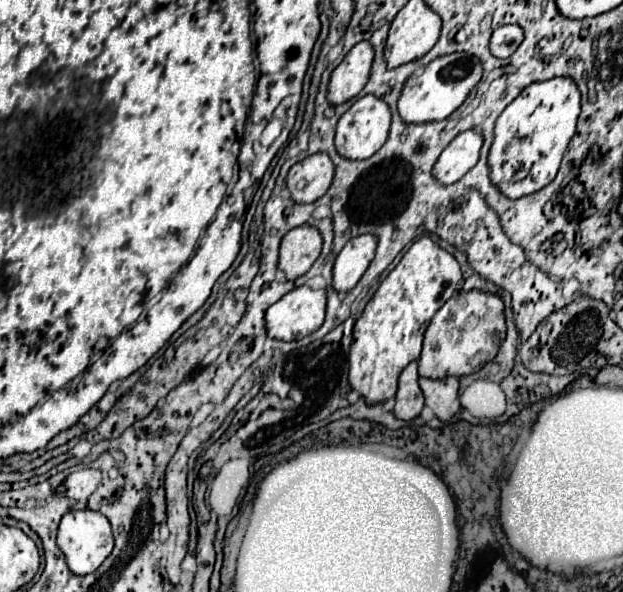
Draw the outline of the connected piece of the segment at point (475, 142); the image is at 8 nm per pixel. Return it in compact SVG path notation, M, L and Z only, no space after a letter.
M461 132L437 158L433 166L433 176L445 186L455 184L477 164L481 144L483 136L479 136L479 132Z

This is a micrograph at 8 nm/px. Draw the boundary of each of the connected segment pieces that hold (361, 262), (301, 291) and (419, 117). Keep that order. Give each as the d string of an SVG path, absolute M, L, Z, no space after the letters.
M363 234L351 238L343 246L333 266L333 288L337 292L349 292L361 280L369 262L375 256L375 244L377 244L375 236Z
M299 286L265 312L269 338L301 340L313 334L325 320L325 290Z
M453 52L447 56L439 56L433 62L429 62L423 72L417 76L409 76L397 108L401 114L401 120L405 124L425 124L425 122L435 122L435 120L445 120L453 110L457 110L467 94L471 92L471 88L481 80L481 62L479 58L465 54L465 52Z

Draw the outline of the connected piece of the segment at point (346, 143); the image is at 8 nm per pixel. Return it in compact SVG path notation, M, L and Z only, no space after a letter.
M363 96L359 98L341 118L337 124L337 134L335 134L335 148L337 152L347 158L347 160L365 160L373 156L389 136L389 124L391 124L391 112L389 106L379 100L377 96Z

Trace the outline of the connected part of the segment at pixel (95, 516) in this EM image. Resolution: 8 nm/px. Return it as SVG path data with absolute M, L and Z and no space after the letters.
M71 510L61 518L57 546L65 554L65 562L73 574L85 576L95 572L113 550L113 534L109 520L93 510Z

